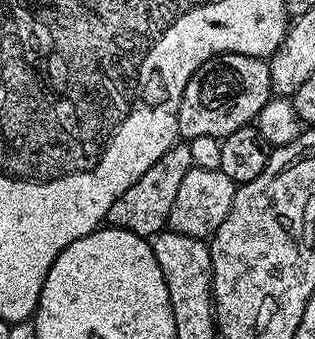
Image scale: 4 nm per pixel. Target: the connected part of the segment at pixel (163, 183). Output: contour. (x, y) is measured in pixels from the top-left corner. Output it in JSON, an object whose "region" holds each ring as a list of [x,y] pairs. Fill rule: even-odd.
{"region":[[[178,141],[171,149],[167,149],[167,153],[163,153],[163,157],[159,157],[159,161],[155,161],[155,165],[151,165],[151,169],[147,169],[147,173],[143,173],[143,177],[139,177],[139,181],[135,181],[131,189],[127,189],[127,193],[123,193],[123,197],[119,197],[115,205],[111,205],[108,226],[127,229],[131,233],[146,237],[155,236],[166,230],[169,227],[171,205],[175,205],[179,184],[195,166],[193,151],[189,147],[192,146],[188,142]]]}

